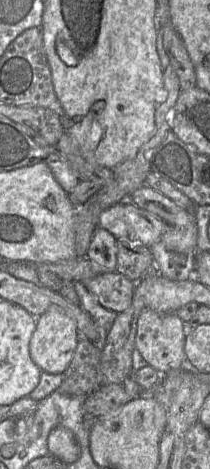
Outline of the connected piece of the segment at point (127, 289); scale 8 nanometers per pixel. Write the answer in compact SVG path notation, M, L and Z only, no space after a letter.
M118 271L100 273L81 282L98 298L103 307L117 314L125 311L132 304L136 282Z

